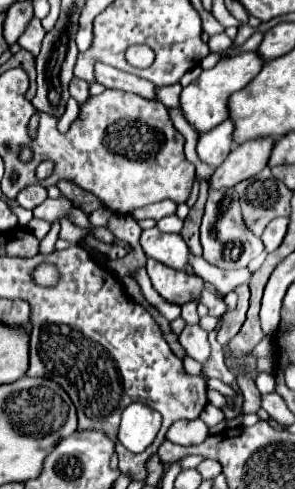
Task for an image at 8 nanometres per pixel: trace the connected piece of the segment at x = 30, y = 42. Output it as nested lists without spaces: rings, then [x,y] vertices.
[[[29,21],[27,29],[23,31],[23,35],[17,39],[17,43],[27,49],[29,53],[37,55],[41,49],[41,41],[43,41],[43,27],[41,21]]]

